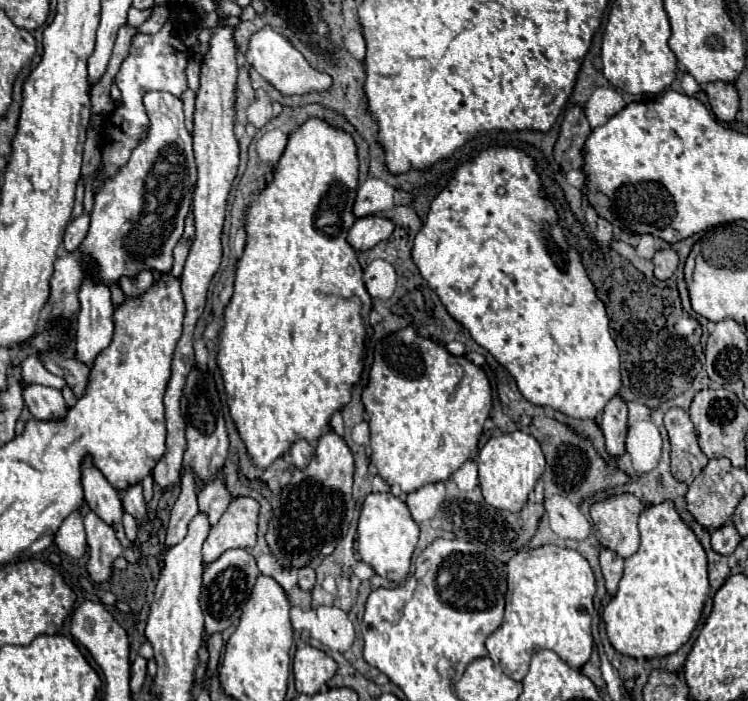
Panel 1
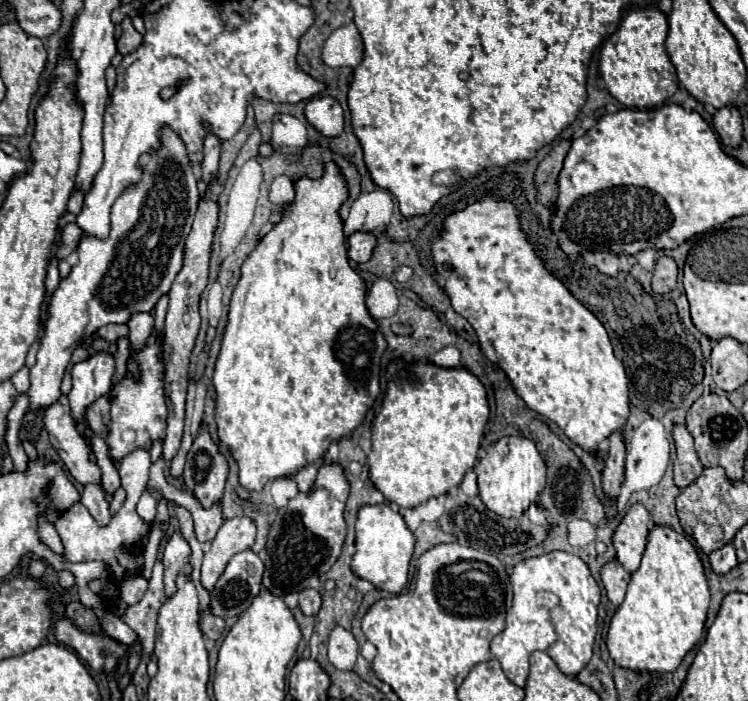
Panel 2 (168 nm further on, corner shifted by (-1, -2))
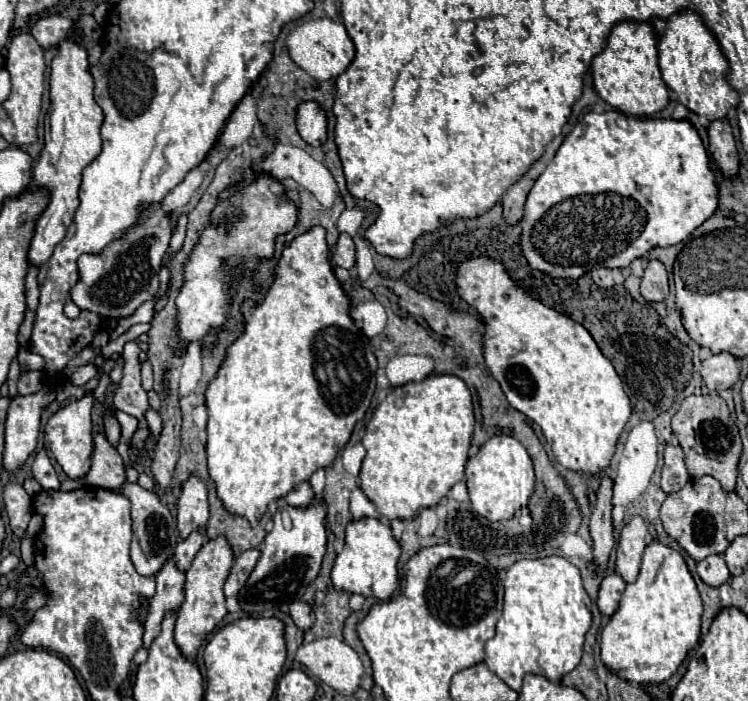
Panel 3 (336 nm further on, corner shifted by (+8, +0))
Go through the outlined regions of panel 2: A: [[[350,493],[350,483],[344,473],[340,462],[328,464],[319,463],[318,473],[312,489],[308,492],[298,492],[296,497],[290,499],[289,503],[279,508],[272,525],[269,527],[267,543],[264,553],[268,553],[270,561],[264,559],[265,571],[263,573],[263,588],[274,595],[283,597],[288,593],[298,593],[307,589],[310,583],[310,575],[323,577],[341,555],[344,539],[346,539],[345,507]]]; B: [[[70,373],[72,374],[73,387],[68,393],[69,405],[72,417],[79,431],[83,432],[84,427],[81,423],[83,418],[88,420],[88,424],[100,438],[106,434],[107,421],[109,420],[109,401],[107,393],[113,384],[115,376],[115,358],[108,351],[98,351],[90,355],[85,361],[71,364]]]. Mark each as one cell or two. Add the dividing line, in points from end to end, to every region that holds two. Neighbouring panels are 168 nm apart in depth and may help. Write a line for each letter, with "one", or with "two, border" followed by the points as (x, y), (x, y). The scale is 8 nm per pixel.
A: one
B: two, border (106, 396), (97, 396), (90, 402), (84, 408), (85, 417)

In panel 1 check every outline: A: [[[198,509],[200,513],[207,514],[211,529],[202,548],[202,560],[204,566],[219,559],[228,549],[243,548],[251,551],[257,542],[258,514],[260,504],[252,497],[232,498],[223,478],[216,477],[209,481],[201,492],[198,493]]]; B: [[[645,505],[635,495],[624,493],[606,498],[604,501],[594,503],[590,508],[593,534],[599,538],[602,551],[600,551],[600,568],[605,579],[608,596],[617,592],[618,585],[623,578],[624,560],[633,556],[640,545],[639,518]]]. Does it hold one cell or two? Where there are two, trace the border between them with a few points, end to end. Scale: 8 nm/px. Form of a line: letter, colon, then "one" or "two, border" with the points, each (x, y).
A: two, border (232, 498), (223, 512), (214, 526)
B: two, border (602, 548), (610, 548), (623, 560)

